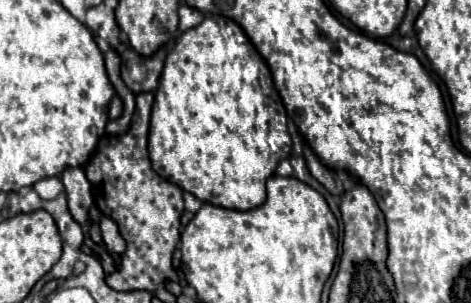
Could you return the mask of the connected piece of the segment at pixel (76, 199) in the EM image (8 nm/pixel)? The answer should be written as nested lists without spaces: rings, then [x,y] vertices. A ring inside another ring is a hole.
[[[68,168],[62,174],[62,184],[68,196],[68,210],[72,218],[80,226],[90,224],[90,208],[92,208],[92,186],[82,168]]]

